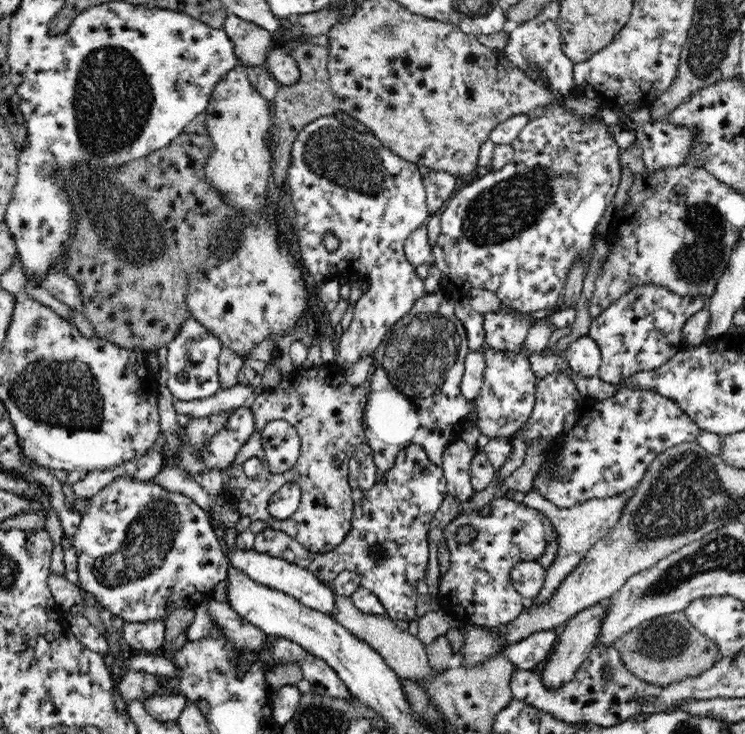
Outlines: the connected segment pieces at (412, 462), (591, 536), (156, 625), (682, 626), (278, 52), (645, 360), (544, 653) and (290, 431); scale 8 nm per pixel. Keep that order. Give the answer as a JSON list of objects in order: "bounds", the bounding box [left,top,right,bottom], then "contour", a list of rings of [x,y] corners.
[{"bounds":[253,445,447,623],"contour":[[[410,445],[396,455],[393,467],[380,475],[374,488],[366,490],[360,502],[353,504],[350,530],[334,550],[310,552],[295,538],[270,528],[255,534],[253,549],[297,564],[328,585],[340,573],[356,573],[361,586],[380,599],[390,619],[411,623],[418,620],[416,583],[425,580],[429,561],[429,526],[446,495],[447,483],[441,465],[432,463],[420,445]]]},{"bounds":[523,489,632,607],"contour":[[[531,489],[525,494],[523,502],[530,508],[539,510],[546,515],[554,529],[556,529],[557,552],[554,562],[550,568],[545,570],[544,584],[542,590],[536,598],[527,601],[526,607],[532,605],[541,605],[547,603],[547,600],[554,594],[557,586],[560,586],[561,580],[570,574],[571,570],[583,559],[587,550],[599,539],[608,534],[609,530],[614,528],[614,525],[620,520],[622,510],[631,496],[632,490],[620,493],[618,496],[609,496],[604,498],[593,498],[585,500],[584,503],[570,507],[560,508],[552,504],[548,499],[545,499],[536,490]]]},{"bounds":[123,620,165,652],"contour":[[[163,620],[124,624],[123,637],[125,642],[136,650],[157,652],[164,644],[164,631],[165,623]]]},{"bounds":[613,612,717,684],"contour":[[[683,612],[674,613],[643,623],[640,627],[619,636],[613,644],[624,666],[648,684],[676,684],[690,676],[698,676],[716,664],[717,646],[714,642],[702,636]]]},{"bounds":[266,44,300,86],"contour":[[[275,44],[267,54],[266,69],[279,84],[290,86],[298,82],[300,71],[287,46]]]},{"bounds":[586,283,708,385],"contour":[[[646,283],[635,287],[630,287],[629,291],[622,295],[615,303],[612,303],[598,318],[594,318],[589,326],[586,335],[598,344],[601,351],[601,366],[598,378],[602,382],[617,385],[622,384],[630,376],[643,371],[652,371],[660,368],[670,361],[679,351],[687,349],[681,338],[683,324],[696,312],[707,306],[708,300],[704,300],[702,295],[692,297],[692,295],[680,296],[668,287]]]},{"bounds":[503,631,557,669],"contour":[[[556,631],[534,632],[520,642],[506,647],[503,654],[516,669],[538,669],[547,660],[557,638]]]},{"bounds":[259,422,301,474],"contour":[[[268,422],[262,427],[259,442],[260,448],[264,449],[266,472],[284,474],[297,463],[301,442],[298,431],[290,423]]]}]

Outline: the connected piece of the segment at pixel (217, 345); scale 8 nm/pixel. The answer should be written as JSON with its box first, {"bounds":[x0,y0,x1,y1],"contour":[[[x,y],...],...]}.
{"bounds":[165,317,224,402],"contour":[[[188,317],[179,328],[174,340],[167,346],[165,383],[170,393],[178,400],[191,402],[202,400],[221,390],[218,358],[224,346],[205,326],[195,318]]]}

